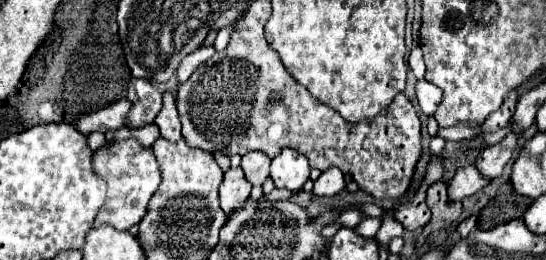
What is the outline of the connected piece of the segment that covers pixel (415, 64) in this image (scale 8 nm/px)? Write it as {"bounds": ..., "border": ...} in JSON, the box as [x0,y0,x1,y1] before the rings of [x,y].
{"bounds":[409,44,425,78],"border":[[[413,44],[411,52],[409,52],[409,68],[415,74],[415,78],[423,78],[425,74],[425,64],[423,64],[423,56],[421,56],[421,48],[417,44]]]}

